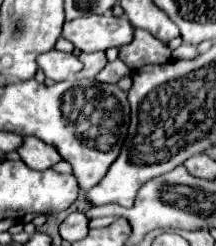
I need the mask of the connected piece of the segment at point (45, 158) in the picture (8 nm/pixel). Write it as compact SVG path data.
M27 137L25 145L19 147L19 155L31 169L39 169L39 171L49 169L51 165L63 161L61 153L55 147L39 141L37 137Z

